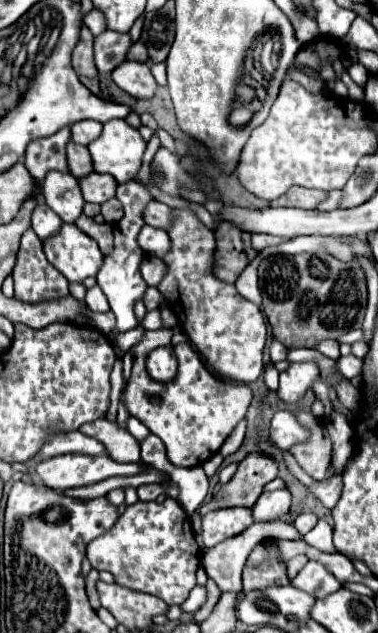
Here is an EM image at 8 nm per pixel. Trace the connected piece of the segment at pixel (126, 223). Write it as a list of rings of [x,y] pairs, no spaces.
[[[130,180],[130,182],[126,182],[126,184],[118,184],[118,188],[116,188],[116,198],[118,198],[120,204],[122,204],[124,216],[122,216],[122,220],[114,226],[114,250],[112,250],[112,254],[104,256],[102,268],[98,270],[96,280],[98,280],[100,288],[104,290],[104,294],[106,294],[106,298],[108,298],[110,310],[116,314],[116,326],[114,326],[114,330],[108,334],[108,340],[114,344],[114,354],[116,354],[116,358],[122,358],[124,352],[116,346],[116,336],[138,326],[138,320],[136,320],[136,316],[134,316],[134,302],[136,302],[138,298],[142,298],[144,292],[146,292],[146,288],[148,288],[146,282],[144,282],[142,276],[140,276],[140,262],[142,262],[142,258],[144,258],[144,252],[142,252],[142,248],[138,246],[136,236],[138,236],[140,228],[144,226],[142,210],[144,210],[144,206],[146,206],[148,202],[152,202],[152,196],[148,194],[148,190],[146,190],[142,184]]]

